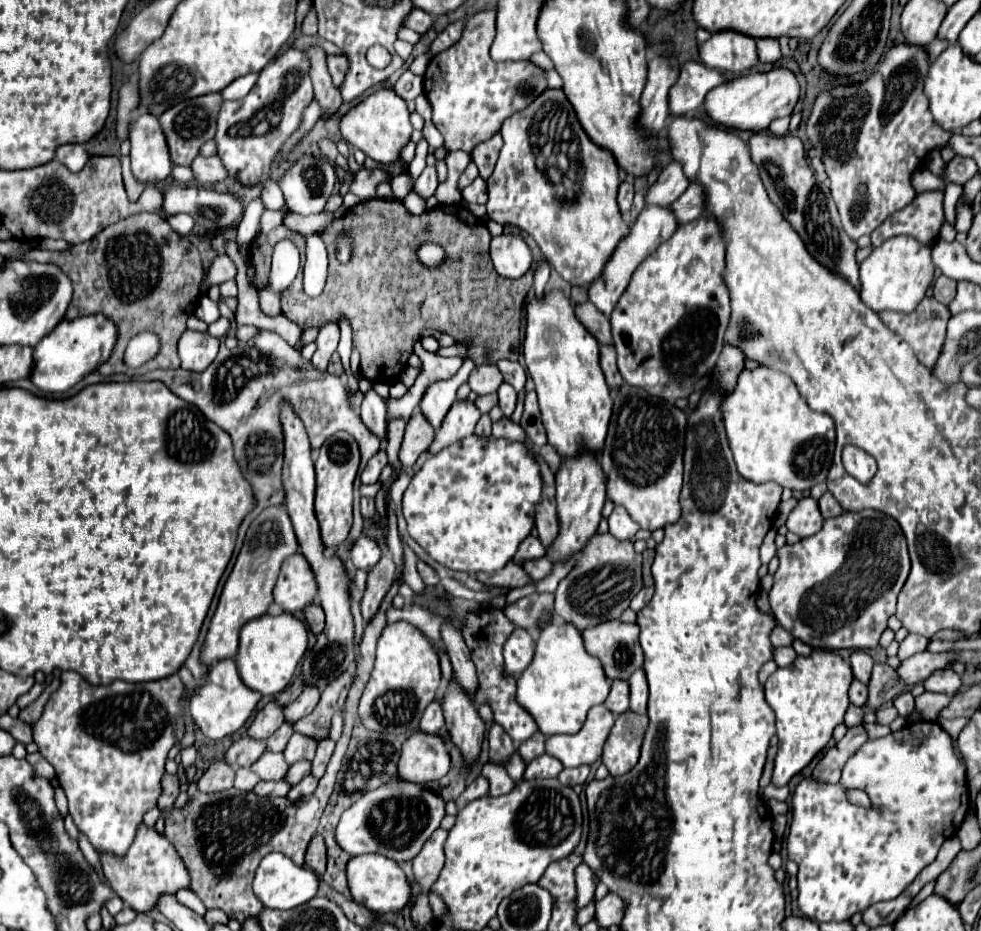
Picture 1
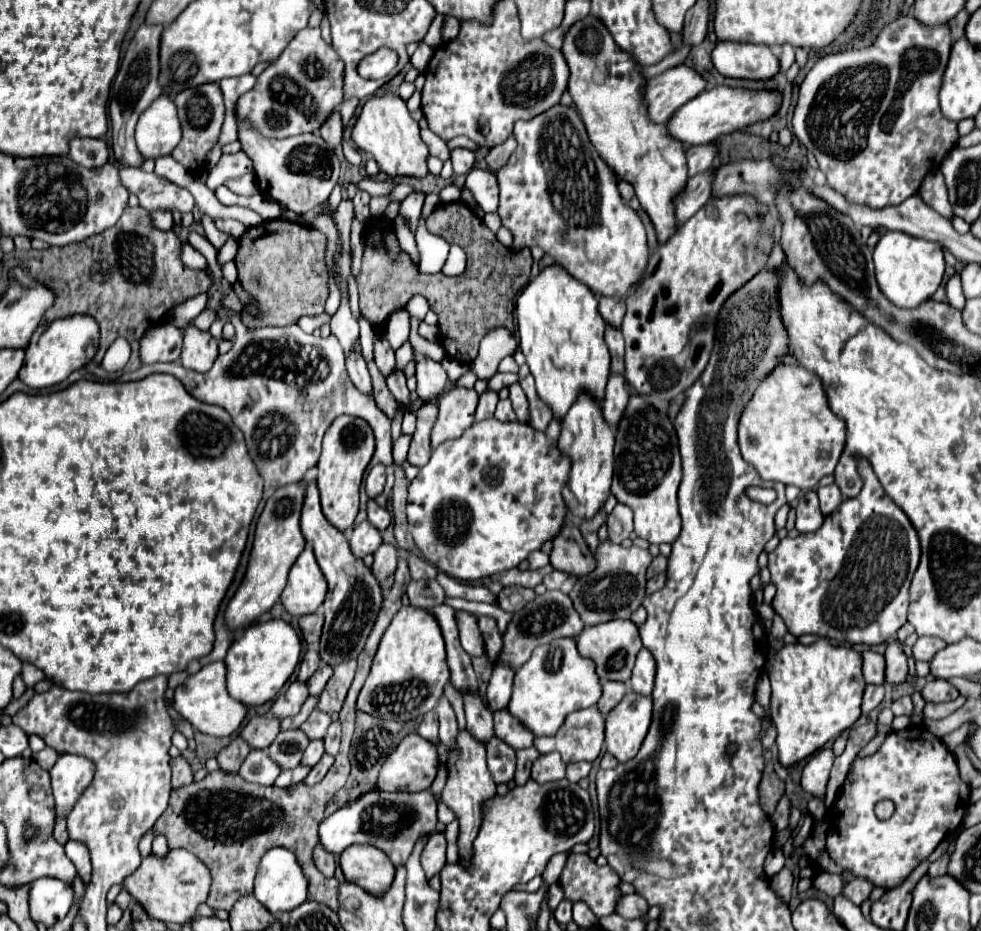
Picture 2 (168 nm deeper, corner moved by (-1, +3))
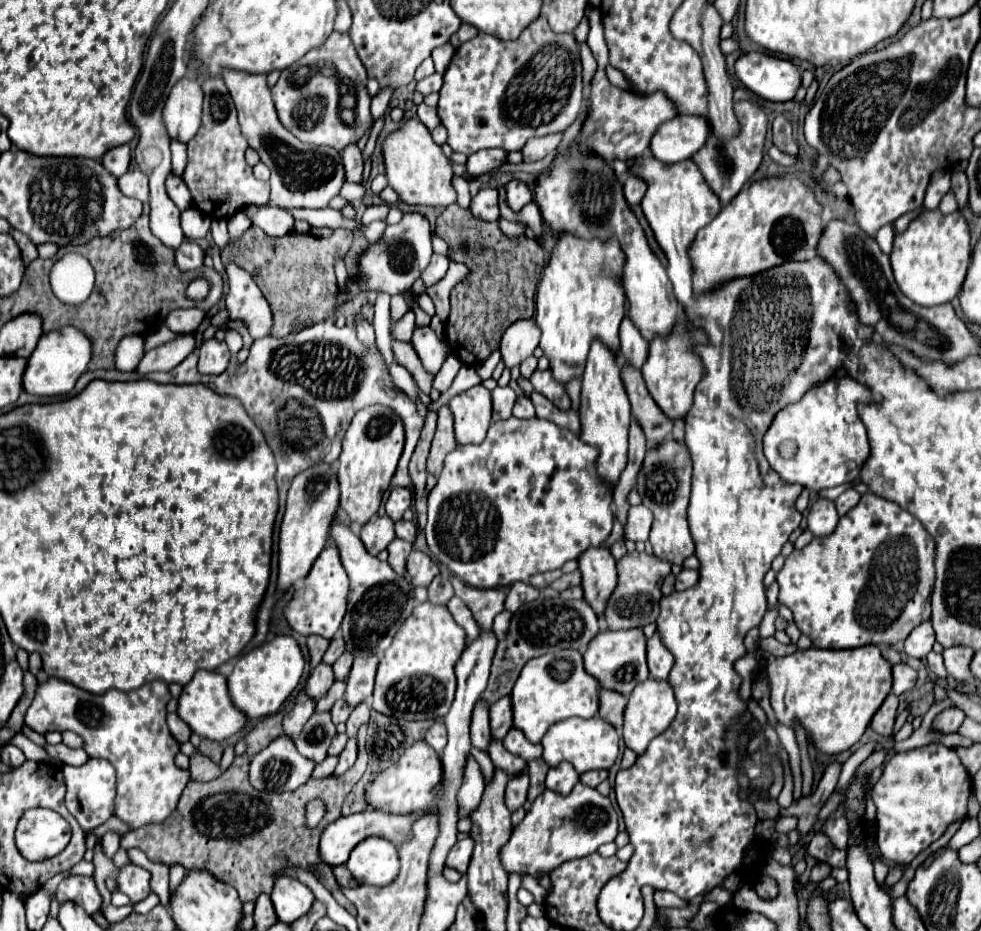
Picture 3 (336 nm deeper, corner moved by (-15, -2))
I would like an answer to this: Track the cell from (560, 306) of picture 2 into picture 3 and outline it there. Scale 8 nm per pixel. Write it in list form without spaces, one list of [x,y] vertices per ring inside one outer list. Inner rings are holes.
[[[562,235],[552,249],[552,257],[548,267],[544,269],[542,281],[536,291],[536,313],[534,321],[538,329],[542,331],[540,337],[540,349],[550,361],[550,373],[560,385],[568,385],[572,379],[582,379],[586,357],[590,351],[592,341],[600,339],[604,347],[608,347],[612,353],[618,355],[620,351],[620,339],[618,339],[618,325],[624,317],[624,289],[618,285],[618,275],[622,267],[624,255],[616,243],[616,239],[610,239],[606,243],[602,241],[586,241],[576,239],[572,235]]]

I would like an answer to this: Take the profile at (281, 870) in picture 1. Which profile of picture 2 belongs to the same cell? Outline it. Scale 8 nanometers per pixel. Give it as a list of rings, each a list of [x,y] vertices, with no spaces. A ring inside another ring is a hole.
[[[272,848],[270,852],[266,852],[254,882],[254,896],[258,898],[258,902],[268,912],[278,914],[278,912],[290,912],[298,908],[302,902],[306,902],[306,894],[308,894],[308,882],[302,868],[294,860],[294,854],[286,848]]]

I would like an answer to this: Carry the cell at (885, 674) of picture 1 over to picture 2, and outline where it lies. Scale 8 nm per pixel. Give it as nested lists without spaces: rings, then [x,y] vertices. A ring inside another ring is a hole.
[[[892,640],[886,648],[886,682],[888,684],[902,684],[908,678],[908,658],[902,650],[902,642]]]

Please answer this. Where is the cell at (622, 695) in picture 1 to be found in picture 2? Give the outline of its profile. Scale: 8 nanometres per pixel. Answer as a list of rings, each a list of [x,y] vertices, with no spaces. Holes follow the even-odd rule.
[[[602,682],[602,698],[598,700],[598,710],[606,716],[626,694],[626,684],[622,682]]]

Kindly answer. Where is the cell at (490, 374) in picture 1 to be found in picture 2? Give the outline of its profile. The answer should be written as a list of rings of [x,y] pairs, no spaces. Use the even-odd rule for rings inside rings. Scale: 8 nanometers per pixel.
[[[494,328],[482,338],[480,352],[476,360],[470,364],[470,370],[482,380],[490,380],[498,372],[500,360],[512,356],[516,350],[518,350],[516,336],[510,334],[510,330],[506,328]]]

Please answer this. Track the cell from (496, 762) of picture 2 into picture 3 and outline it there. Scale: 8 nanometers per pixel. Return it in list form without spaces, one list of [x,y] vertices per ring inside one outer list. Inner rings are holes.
[[[526,769],[510,777],[508,787],[506,787],[506,805],[508,805],[510,811],[514,811],[520,805],[524,805],[528,785],[530,785],[530,777],[528,777],[528,771]]]

